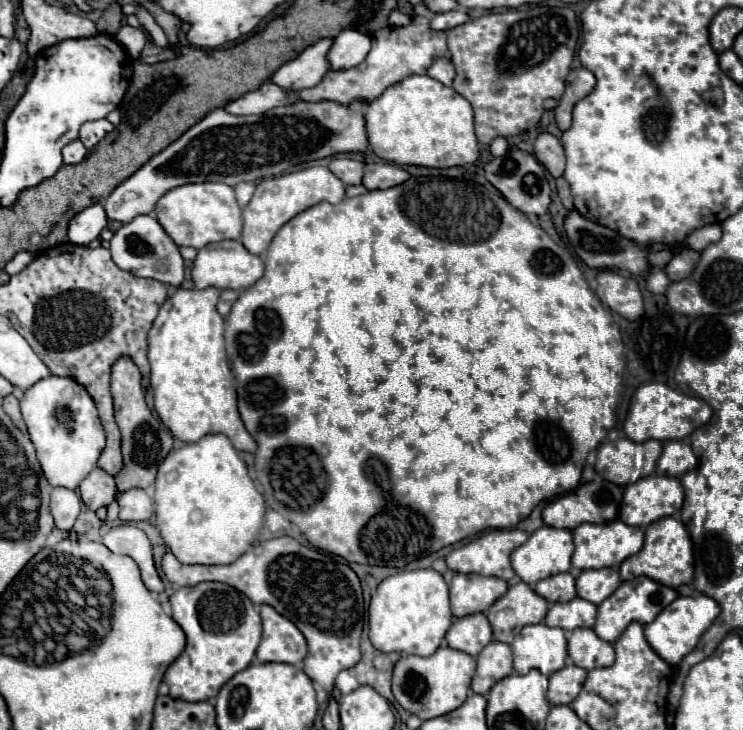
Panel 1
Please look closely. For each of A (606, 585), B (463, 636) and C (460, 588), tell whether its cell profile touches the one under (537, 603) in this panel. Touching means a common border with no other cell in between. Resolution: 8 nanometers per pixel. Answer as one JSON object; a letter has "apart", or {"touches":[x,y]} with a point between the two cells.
{"A":"apart","B":{"touches":[489,625]},"C":{"touches":[497,599]}}

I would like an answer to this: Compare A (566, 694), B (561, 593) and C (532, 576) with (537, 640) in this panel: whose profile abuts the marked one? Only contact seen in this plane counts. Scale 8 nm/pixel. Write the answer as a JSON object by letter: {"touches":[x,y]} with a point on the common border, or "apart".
{"A":{"touches":[559,669]},"B":"apart","C":"apart"}

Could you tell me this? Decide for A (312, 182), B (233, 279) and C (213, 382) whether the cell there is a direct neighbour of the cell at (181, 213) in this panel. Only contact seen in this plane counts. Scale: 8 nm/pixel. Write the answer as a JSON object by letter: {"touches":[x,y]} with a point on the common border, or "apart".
{"A":{"touches":[242,224]},"B":{"touches":[217,242]},"C":"apart"}

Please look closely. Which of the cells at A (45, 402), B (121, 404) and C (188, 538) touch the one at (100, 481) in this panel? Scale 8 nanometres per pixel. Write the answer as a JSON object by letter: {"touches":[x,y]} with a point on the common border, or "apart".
{"A":{"touches":[85,477]},"B":{"touches":[116,485]},"C":"apart"}

